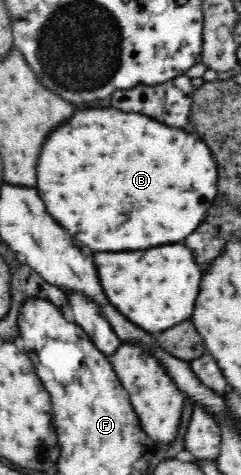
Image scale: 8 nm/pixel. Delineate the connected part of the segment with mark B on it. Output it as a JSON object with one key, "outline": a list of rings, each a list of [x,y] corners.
{"outline":[[[77,112],[45,144],[39,158],[39,196],[57,224],[93,252],[179,244],[199,228],[217,198],[217,158],[195,136],[139,114]]]}

